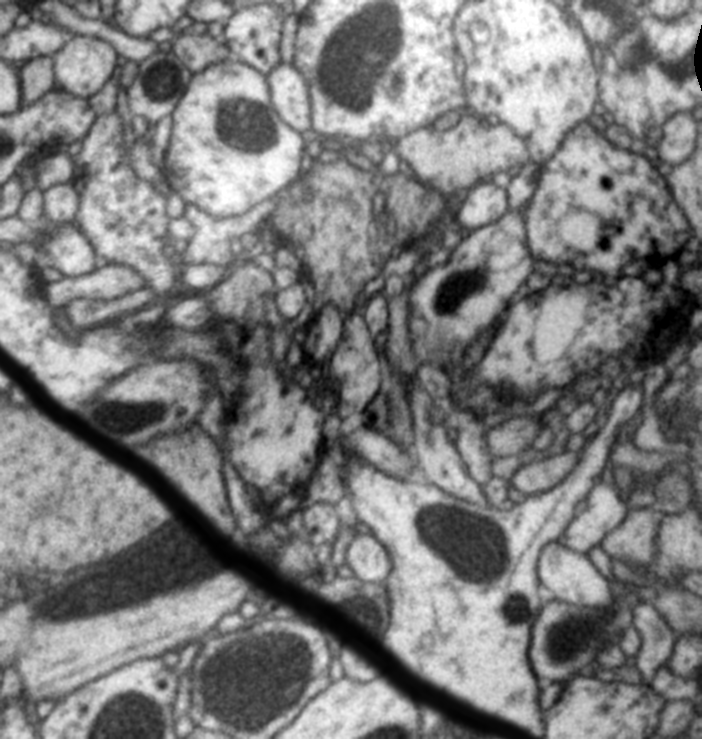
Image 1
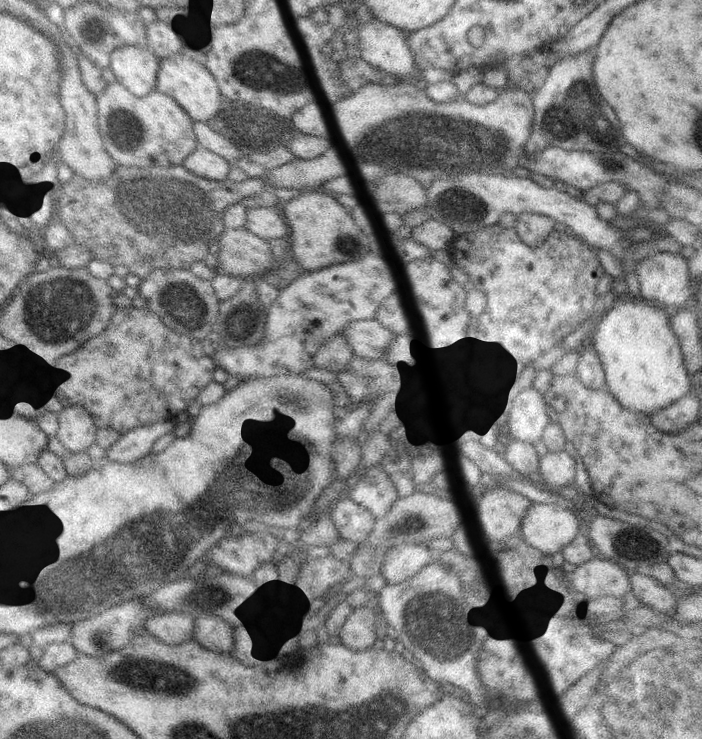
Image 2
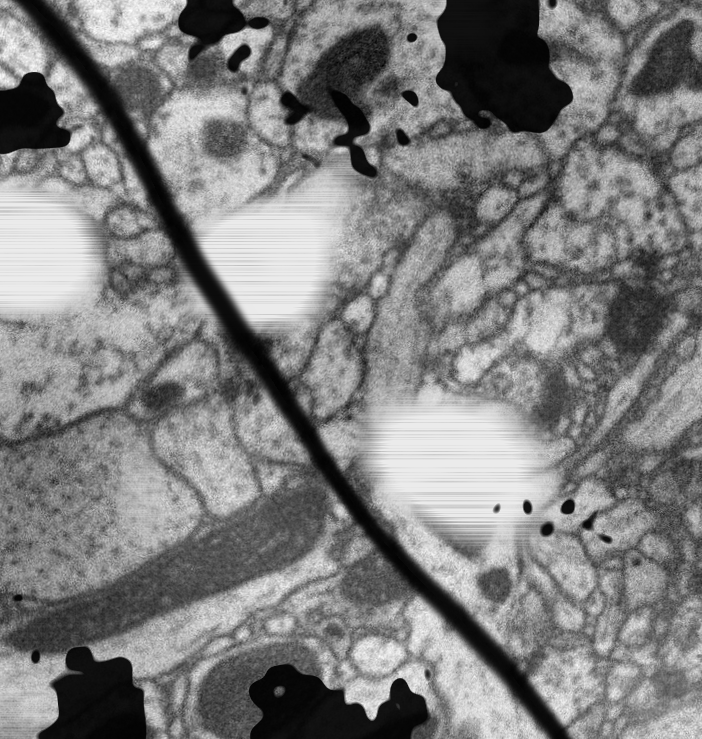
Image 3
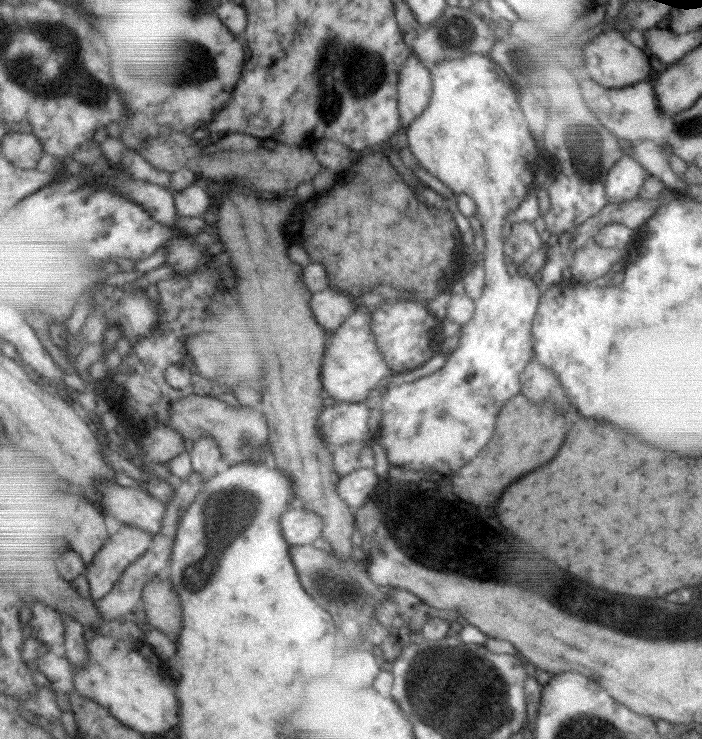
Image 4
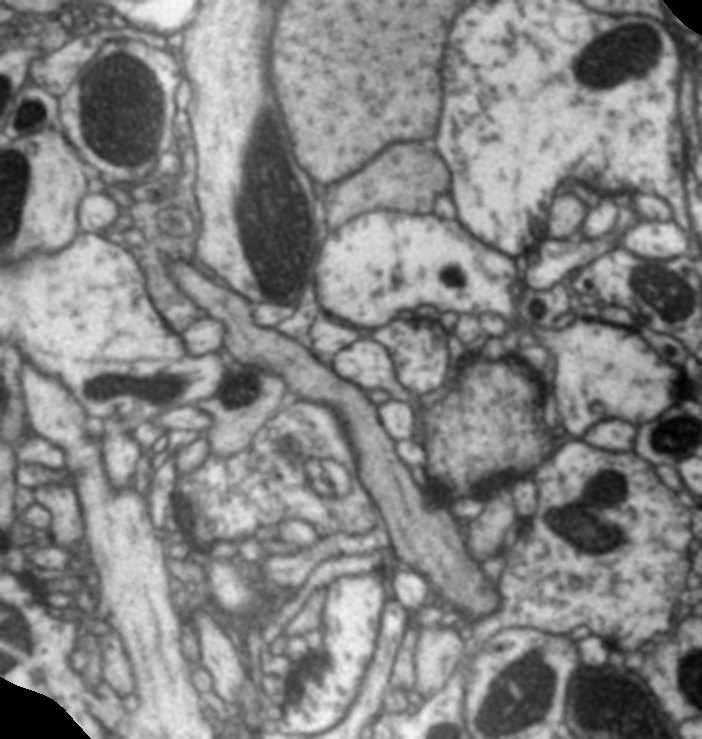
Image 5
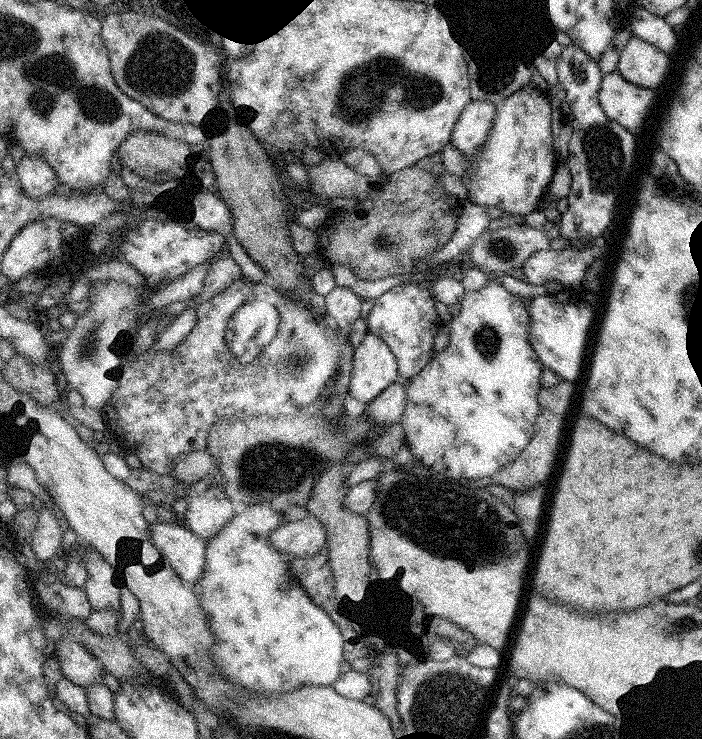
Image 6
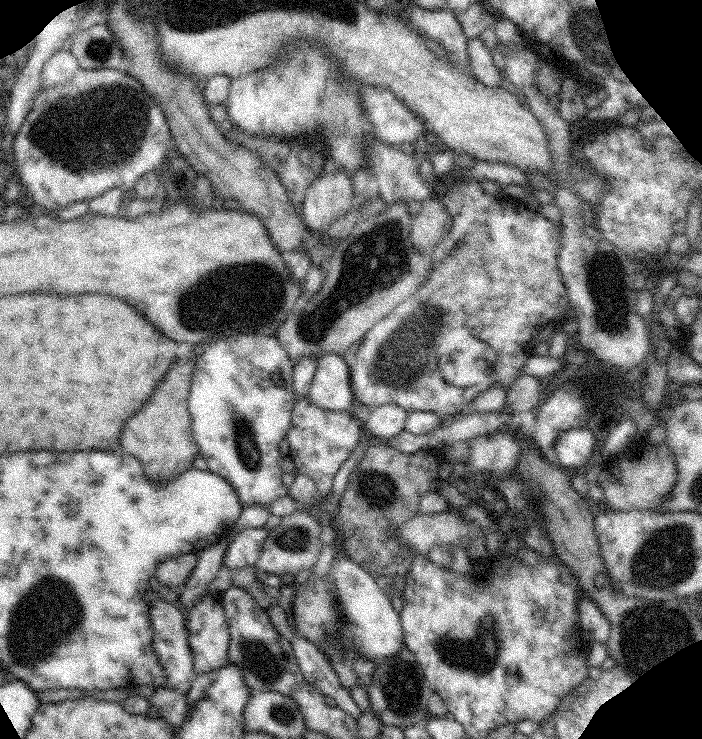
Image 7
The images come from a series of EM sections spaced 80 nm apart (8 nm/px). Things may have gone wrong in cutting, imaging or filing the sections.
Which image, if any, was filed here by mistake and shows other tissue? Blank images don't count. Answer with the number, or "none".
2

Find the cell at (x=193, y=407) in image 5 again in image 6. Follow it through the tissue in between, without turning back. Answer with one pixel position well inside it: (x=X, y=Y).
(x=208, y=512)

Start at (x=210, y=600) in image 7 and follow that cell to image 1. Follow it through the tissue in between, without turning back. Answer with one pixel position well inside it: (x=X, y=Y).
(x=59, y=200)

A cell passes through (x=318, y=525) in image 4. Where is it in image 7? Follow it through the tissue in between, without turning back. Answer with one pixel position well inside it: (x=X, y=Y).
(x=322, y=201)

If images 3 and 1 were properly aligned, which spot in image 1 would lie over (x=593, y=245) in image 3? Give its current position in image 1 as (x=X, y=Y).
(x=599, y=246)

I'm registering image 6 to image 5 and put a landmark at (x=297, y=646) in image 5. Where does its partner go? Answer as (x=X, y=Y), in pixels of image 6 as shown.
(x=84, y=291)

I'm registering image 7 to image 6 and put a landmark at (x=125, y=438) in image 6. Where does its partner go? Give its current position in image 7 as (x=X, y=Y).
(x=515, y=211)

